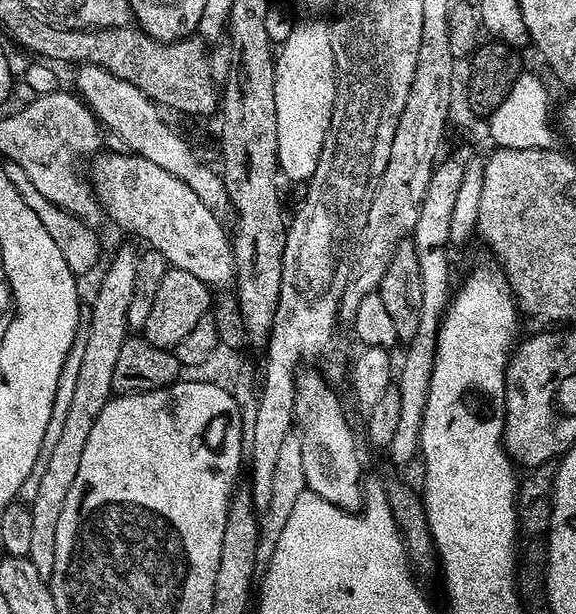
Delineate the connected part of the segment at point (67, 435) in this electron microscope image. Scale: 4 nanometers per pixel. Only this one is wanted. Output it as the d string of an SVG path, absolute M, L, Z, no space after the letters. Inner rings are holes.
M123 244L116 250L115 257L99 280L95 304L90 305L89 339L85 345L72 405L69 406L57 446L49 457L49 466L45 466L45 474L29 506L33 514L33 523L27 559L33 562L33 566L37 566L37 574L41 574L41 578L46 582L50 581L53 574L53 554L57 550L57 522L61 519L61 510L65 510L65 497L69 494L69 486L73 486L73 478L77 478L77 466L81 466L85 441L89 438L89 430L93 430L93 422L97 422L97 414L101 414L101 410L113 396L113 366L117 362L121 346L129 338L127 311L129 298L133 298L133 278L137 276L138 261L137 248L131 244Z

